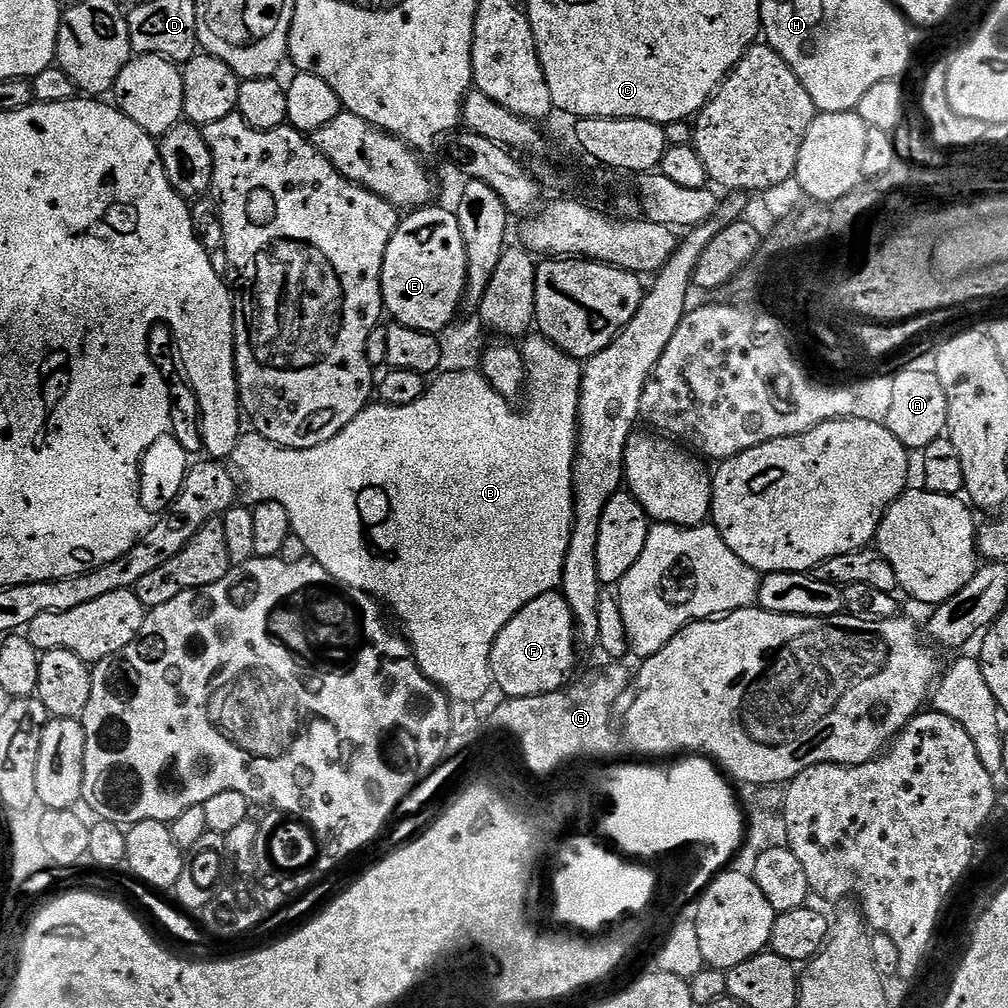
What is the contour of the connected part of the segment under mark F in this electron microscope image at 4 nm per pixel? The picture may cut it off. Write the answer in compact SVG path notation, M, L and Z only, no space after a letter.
M559 591L542 594L542 598L534 598L534 602L522 606L522 610L502 626L490 654L488 668L492 671L492 683L508 698L557 692L573 675L576 648L576 620L566 598Z

